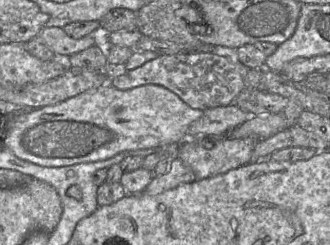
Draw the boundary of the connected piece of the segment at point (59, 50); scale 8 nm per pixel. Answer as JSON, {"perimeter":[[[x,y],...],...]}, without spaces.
{"perimeter":[[[44,27],[38,38],[47,45],[59,59],[65,60],[71,55],[98,43],[97,32],[98,31],[94,31],[81,39],[74,39],[70,37],[63,28]]]}

